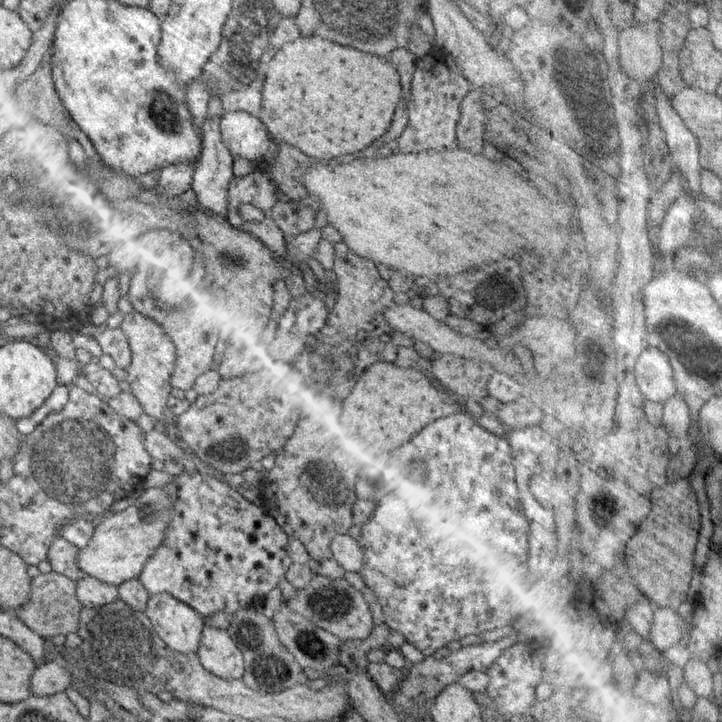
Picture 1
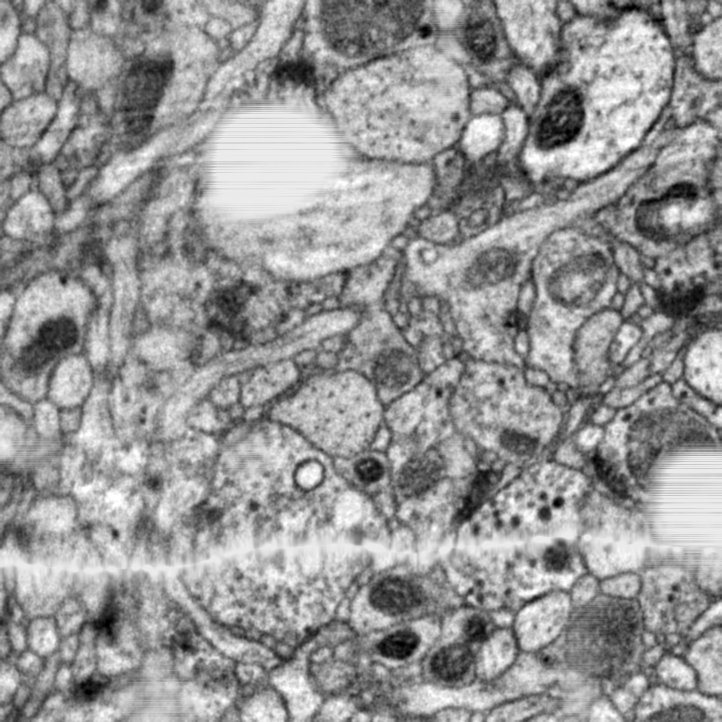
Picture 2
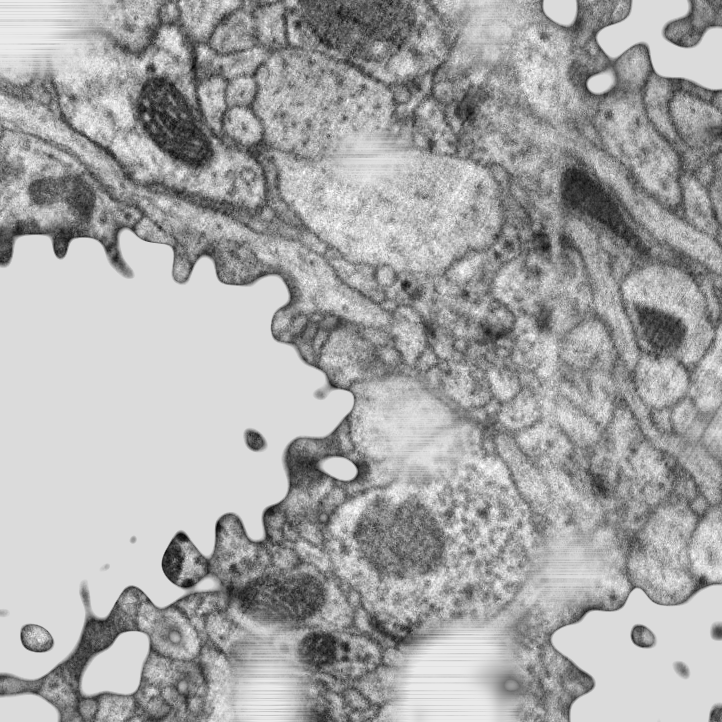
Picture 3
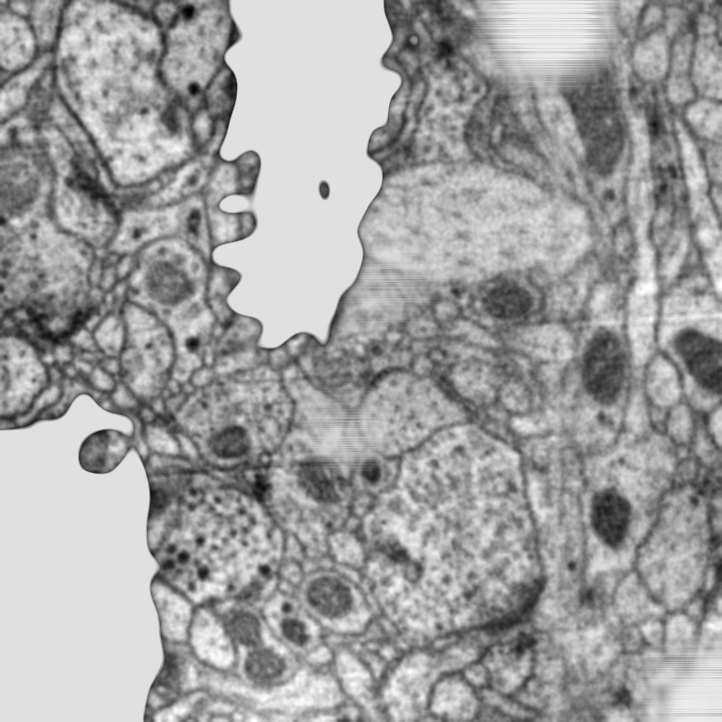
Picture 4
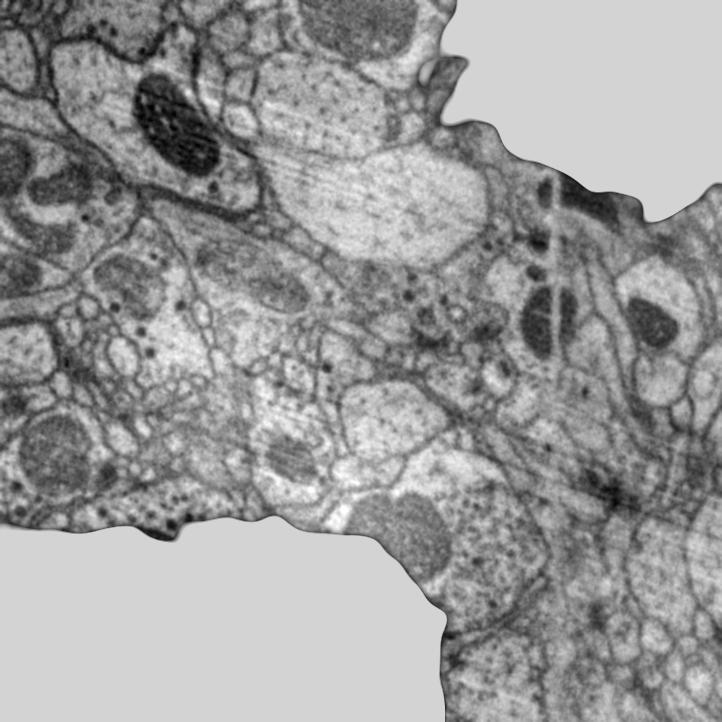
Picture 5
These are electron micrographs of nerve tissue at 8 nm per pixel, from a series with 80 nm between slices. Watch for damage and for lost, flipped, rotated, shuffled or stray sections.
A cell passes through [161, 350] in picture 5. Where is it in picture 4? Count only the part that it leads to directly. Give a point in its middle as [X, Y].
[171, 280]

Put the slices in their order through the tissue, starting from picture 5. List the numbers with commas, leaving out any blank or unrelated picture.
5, 3, 2, 1, 4

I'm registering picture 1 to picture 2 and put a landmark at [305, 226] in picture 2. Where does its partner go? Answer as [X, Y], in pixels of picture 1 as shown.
[420, 219]

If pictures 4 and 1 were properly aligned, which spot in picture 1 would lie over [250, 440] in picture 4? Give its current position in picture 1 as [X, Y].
[258, 447]

